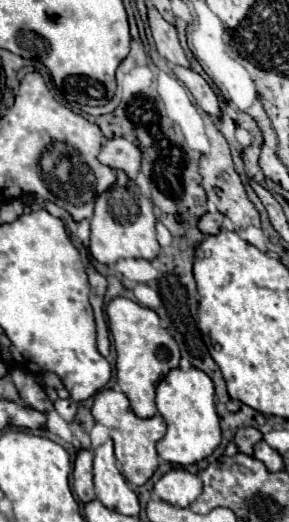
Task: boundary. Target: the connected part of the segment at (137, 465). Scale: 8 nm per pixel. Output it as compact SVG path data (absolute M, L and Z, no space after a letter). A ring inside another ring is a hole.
M104 388L94 396L92 414L94 414L96 422L104 424L110 430L110 438L112 438L114 450L116 450L116 460L120 462L126 480L134 486L142 486L154 474L154 470L158 468L156 442L166 432L164 418L160 414L154 414L152 418L138 418L132 412L126 394L120 392L120 390L112 390L112 388Z

